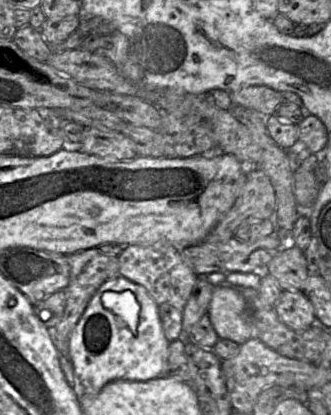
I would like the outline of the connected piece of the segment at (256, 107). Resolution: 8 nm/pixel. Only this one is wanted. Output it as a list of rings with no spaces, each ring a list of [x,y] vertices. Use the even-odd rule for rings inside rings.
[[[248,86],[229,92],[233,106],[241,106],[262,116],[271,116],[282,104],[281,92],[267,86]]]

